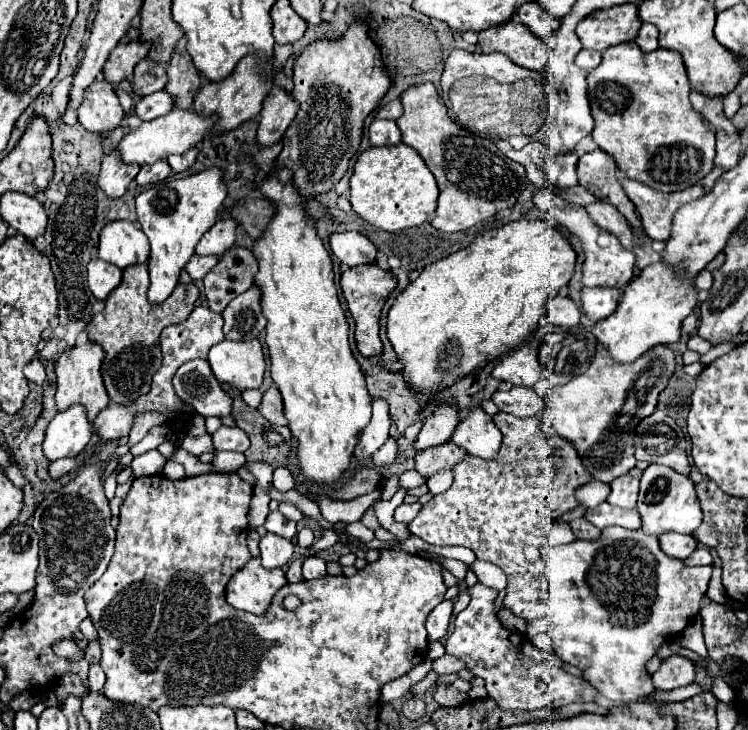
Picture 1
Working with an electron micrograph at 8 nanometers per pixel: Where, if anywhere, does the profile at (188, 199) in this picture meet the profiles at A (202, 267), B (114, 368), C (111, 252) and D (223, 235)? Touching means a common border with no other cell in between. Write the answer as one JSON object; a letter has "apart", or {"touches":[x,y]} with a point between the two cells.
{"A":{"touches":[189,260]},"B":{"touches":[149,286]},"C":{"touches":[146,238]},"D":{"touches":[204,233]}}

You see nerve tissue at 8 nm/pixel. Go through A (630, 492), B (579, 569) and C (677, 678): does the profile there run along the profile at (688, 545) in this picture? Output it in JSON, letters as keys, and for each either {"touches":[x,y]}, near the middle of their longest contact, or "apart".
{"A":"apart","B":{"touches":[666,553]},"C":"apart"}

